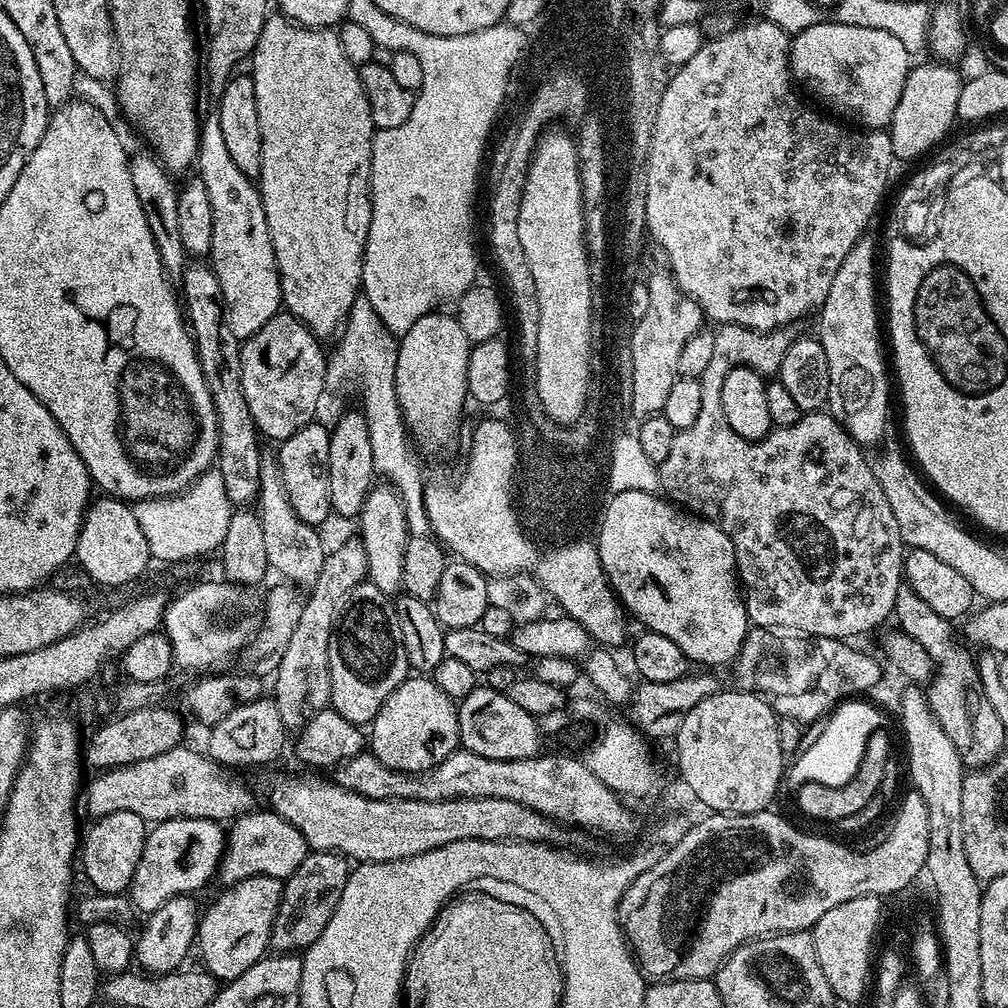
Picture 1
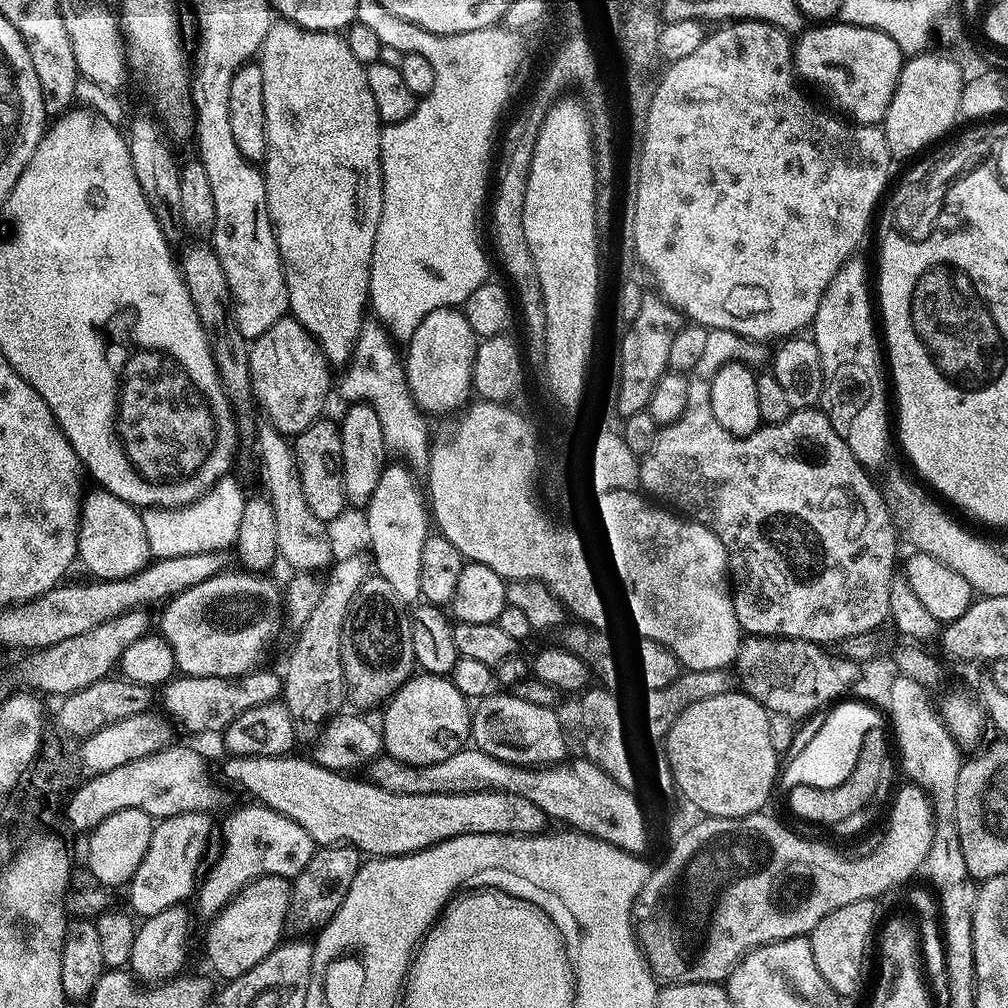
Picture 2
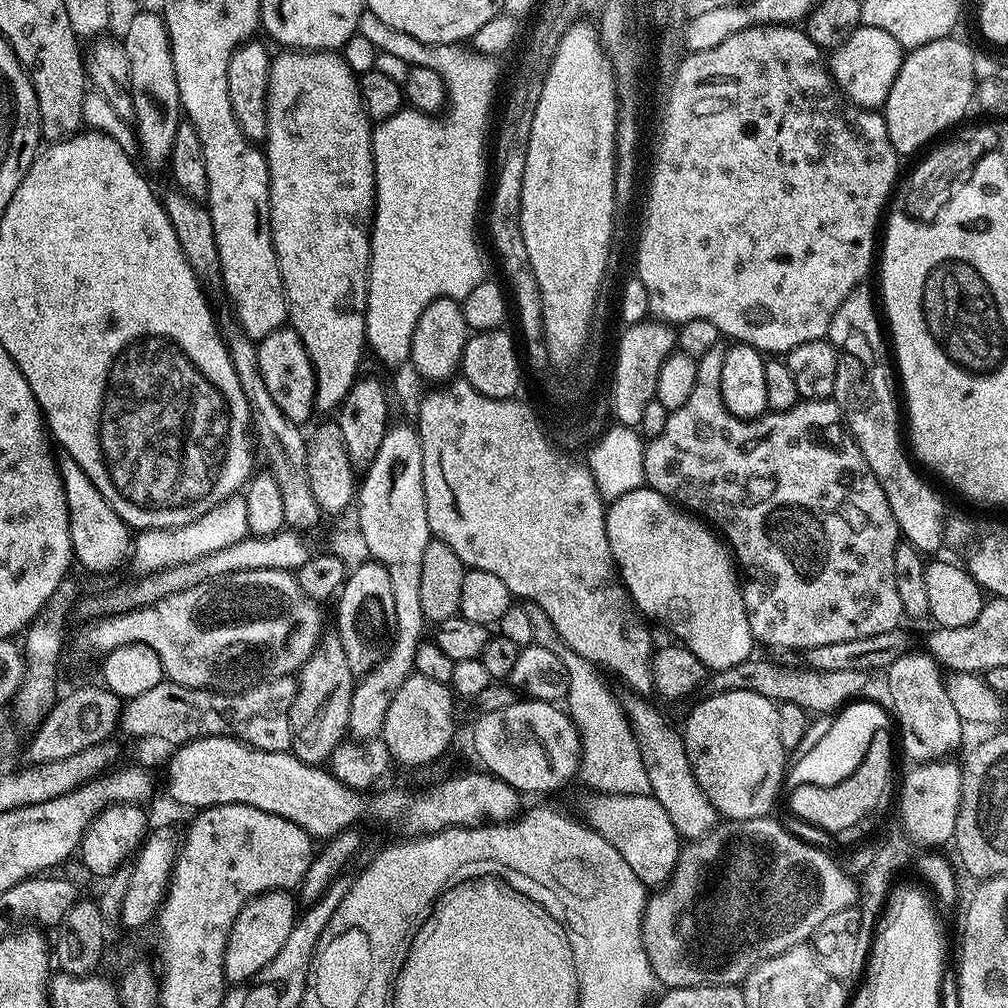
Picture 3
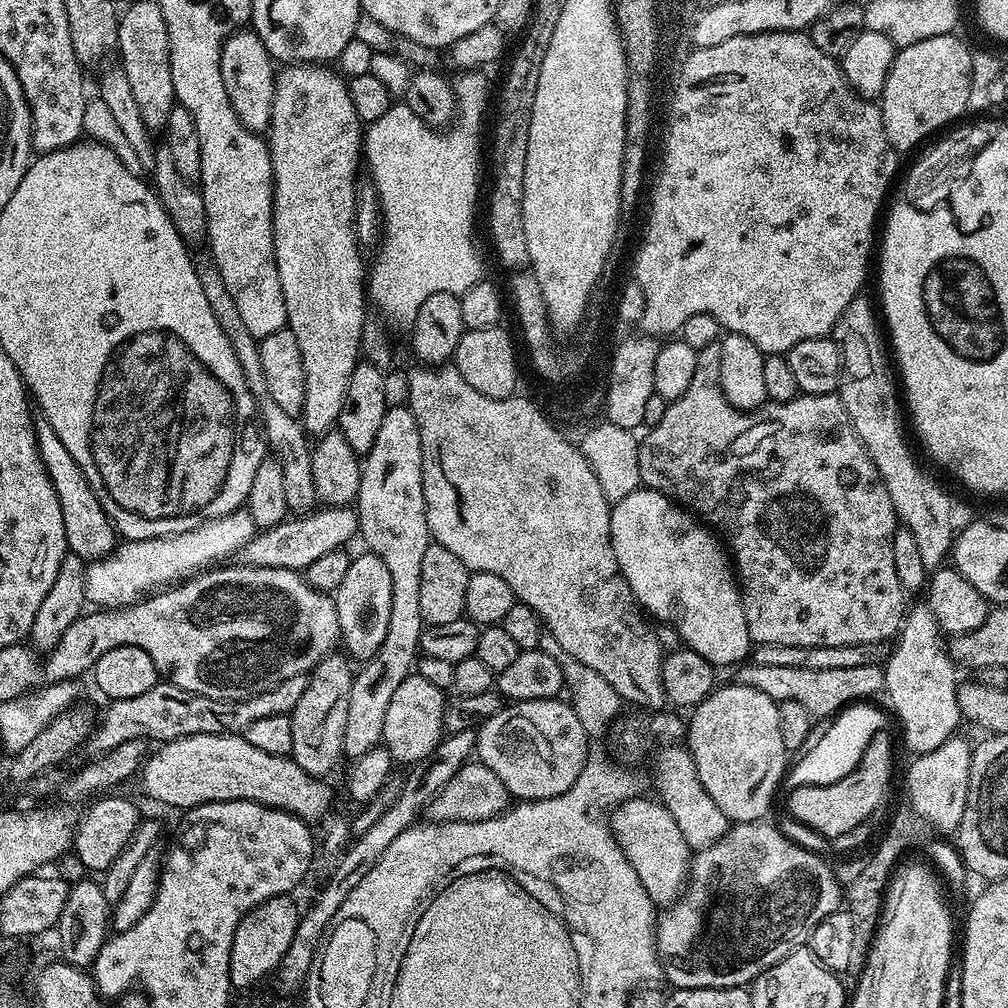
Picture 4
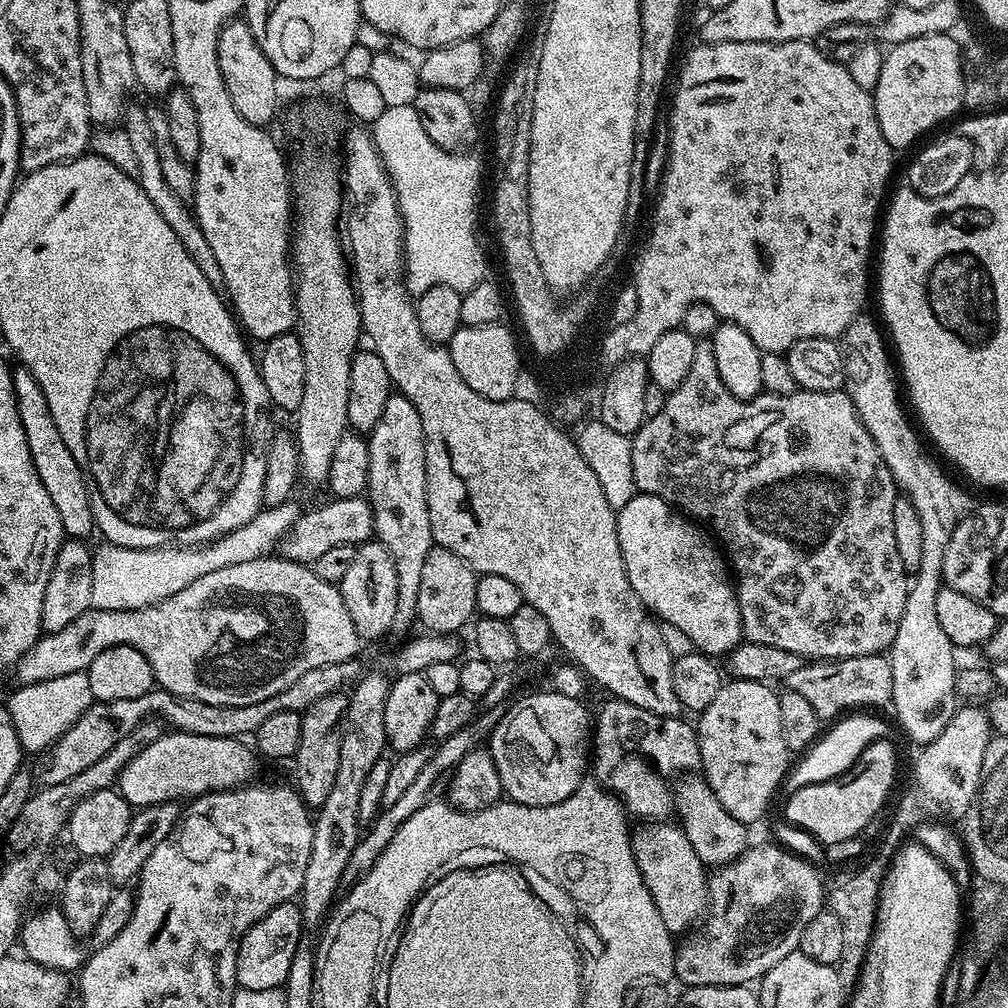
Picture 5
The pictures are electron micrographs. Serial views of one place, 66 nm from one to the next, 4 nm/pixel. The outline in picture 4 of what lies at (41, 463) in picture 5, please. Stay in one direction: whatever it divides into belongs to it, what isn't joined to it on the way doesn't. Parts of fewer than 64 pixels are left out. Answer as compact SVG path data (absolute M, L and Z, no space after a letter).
M40 418L35 421L36 441L38 442L38 454L48 471L50 482L58 494L58 504L62 506L62 526L66 530L66 542L68 552L73 556L81 556L84 561L99 560L115 549L118 543L118 533L112 527L108 515L102 510L100 500L93 492L90 482L86 482L86 474L70 458L70 450L62 446L62 438L54 434L54 426L50 422Z

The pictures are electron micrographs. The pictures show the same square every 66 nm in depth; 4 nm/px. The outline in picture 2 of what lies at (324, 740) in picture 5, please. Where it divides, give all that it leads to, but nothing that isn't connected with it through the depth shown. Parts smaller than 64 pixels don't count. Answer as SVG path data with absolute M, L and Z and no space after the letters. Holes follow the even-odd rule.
M350 555L337 559L331 565L336 576L326 576L322 598L318 606L310 610L310 618L299 625L296 645L288 656L288 665L282 668L282 702L288 708L297 741L315 741L321 729L341 711L340 703L346 700L340 639L352 596L360 582L370 576L370 568L368 572L367 566L360 560L359 555ZM308 684L317 684L320 688L311 688Z

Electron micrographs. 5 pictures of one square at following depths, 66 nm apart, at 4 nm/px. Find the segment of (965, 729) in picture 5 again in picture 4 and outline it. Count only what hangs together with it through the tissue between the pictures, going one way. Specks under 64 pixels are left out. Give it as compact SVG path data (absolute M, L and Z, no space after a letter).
M963 734L952 736L942 746L919 753L916 761L908 768L906 783L911 787L912 801L932 824L941 827L944 834L955 833L962 822L962 810L966 810L966 794L968 793L968 775L972 761L973 745Z

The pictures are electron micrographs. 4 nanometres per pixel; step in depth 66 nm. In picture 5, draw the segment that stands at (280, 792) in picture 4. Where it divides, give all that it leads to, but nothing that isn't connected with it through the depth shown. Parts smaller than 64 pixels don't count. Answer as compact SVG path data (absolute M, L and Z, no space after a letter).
M179 730L160 736L158 742L150 742L142 754L138 754L122 770L118 791L133 809L139 810L151 804L171 804L183 801L183 796L195 798L208 792L227 792L251 781L256 772L258 756L240 738L214 738L199 736Z

